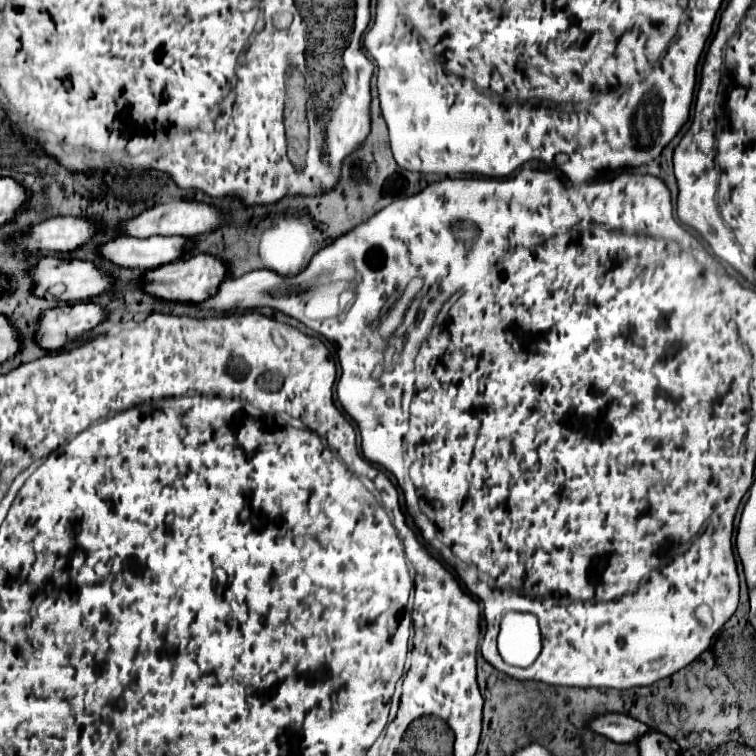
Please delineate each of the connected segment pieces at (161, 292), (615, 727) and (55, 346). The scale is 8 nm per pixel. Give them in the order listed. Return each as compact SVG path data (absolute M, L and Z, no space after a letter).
M196 252L194 256L180 258L176 262L158 266L154 270L146 270L144 272L142 290L146 294L154 296L154 298L160 298L160 300L172 300L172 302L202 302L202 300L210 298L218 290L218 284L222 280L226 280L226 276L228 276L228 268L222 264L222 260L218 260L216 256L210 256L210 254Z
M600 714L590 720L588 730L606 736L612 742L634 742L642 732L650 728L626 714Z
M74 302L74 304L62 304L62 306L56 306L56 308L48 308L38 316L34 340L40 348L44 348L48 352L50 350L60 350L60 348L64 348L64 344L68 340L74 340L82 332L92 330L102 320L106 320L106 310L98 304L94 304L94 302Z

